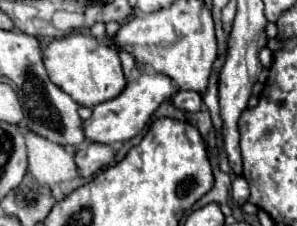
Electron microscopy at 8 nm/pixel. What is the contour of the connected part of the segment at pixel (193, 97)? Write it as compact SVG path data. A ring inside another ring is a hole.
M178 90L172 98L174 106L188 112L198 112L202 108L202 96L194 90Z

